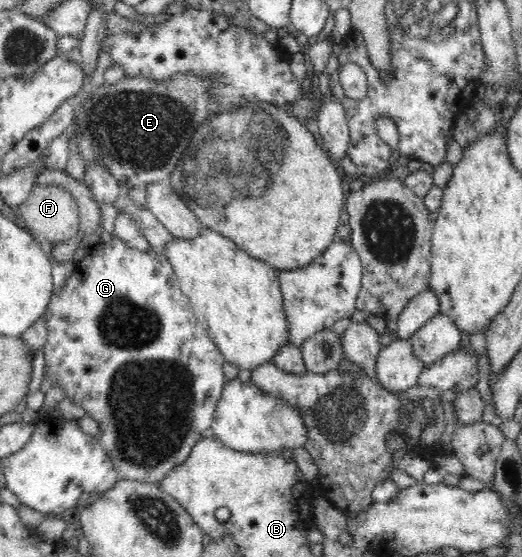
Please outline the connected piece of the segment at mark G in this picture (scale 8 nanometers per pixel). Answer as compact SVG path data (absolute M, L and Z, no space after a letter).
M116 236L106 237L98 245L88 247L88 252L76 262L74 272L75 275L68 278L62 289L54 289L51 302L43 315L48 329L44 346L44 373L53 384L65 390L65 398L70 398L74 404L82 406L86 410L86 415L98 423L100 438L97 439L112 459L120 479L158 484L171 470L188 460L193 446L203 438L202 433L211 428L214 411L227 381L223 369L226 360L218 351L211 336L208 336L206 330L198 324L189 299L182 293L174 269L165 253L141 251L129 247Z

